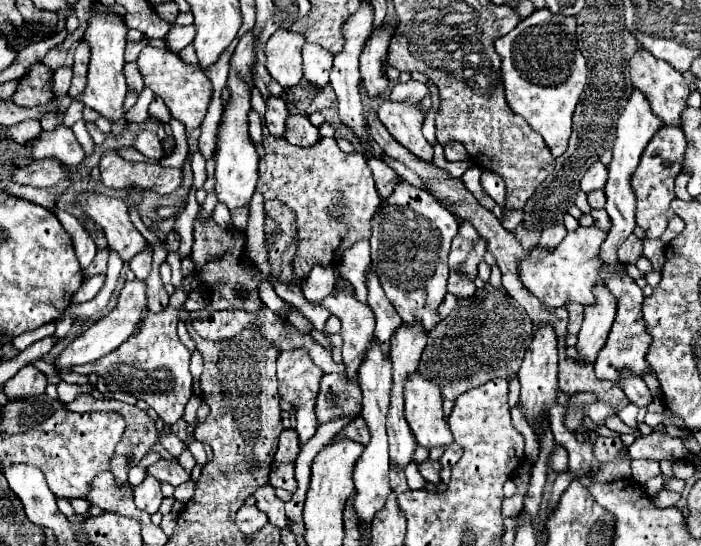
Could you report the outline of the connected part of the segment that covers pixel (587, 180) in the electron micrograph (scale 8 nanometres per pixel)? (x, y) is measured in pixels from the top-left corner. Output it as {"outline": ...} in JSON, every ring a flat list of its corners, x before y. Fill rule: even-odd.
{"outline":[[598,161,596,165,593,165,588,169,584,174,584,177,580,180,580,189,585,193,604,189,606,177,608,177,608,169]]}

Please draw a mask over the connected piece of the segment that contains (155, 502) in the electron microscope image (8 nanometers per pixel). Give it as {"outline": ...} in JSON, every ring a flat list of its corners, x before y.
{"outline":[[146,477,144,483,134,487,134,503,138,509,146,511,148,515,156,513,162,501,162,491,160,491,160,481,154,477]]}

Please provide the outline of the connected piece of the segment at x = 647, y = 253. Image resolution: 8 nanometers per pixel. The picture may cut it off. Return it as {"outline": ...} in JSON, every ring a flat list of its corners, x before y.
{"outline":[[644,241,644,257,654,265,654,271,660,271,664,265,664,245,658,241]]}

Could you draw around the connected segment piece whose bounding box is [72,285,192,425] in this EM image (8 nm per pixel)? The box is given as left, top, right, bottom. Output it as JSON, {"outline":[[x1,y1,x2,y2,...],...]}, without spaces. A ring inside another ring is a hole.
{"outline":[[181,285,170,296,168,307,162,313,148,313,148,317,142,321,140,331,132,335,132,339,122,343,122,347,118,347,110,355,104,355,96,363,88,363,84,367,72,367,72,371,80,375,102,377,102,383,108,387,112,395,116,393,136,395,138,399,146,401,164,419,166,425,176,423,182,417,184,407,192,395,192,375,188,371,190,351,182,345,176,333,178,315,186,299,188,293]]}

